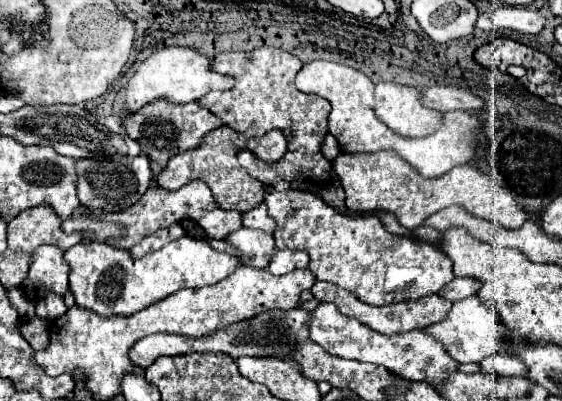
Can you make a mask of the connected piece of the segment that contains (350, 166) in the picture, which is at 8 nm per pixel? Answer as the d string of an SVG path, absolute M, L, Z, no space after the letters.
M375 151L355 155L339 153L339 157L333 161L333 167L345 189L345 205L351 207L351 211L383 209L393 213L407 229L423 225L429 215L451 205L465 207L471 215L501 223L507 229L519 229L527 221L527 215L513 199L511 189L471 165L453 167L447 175L427 179L419 175L409 163L399 159L395 151Z

